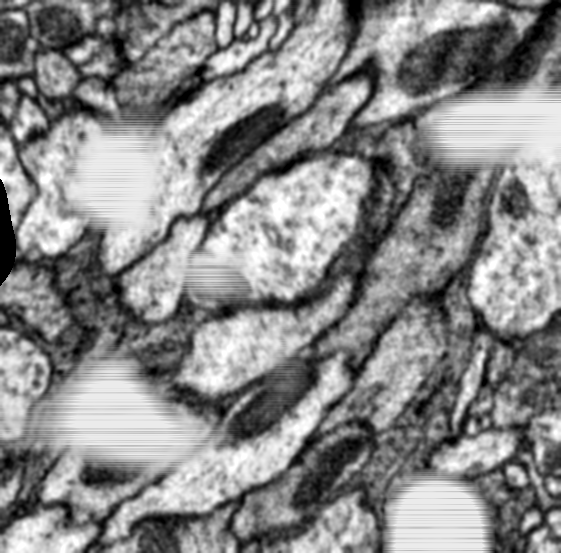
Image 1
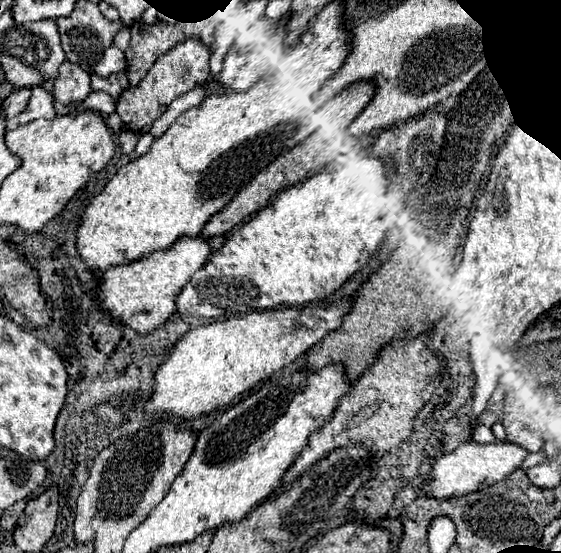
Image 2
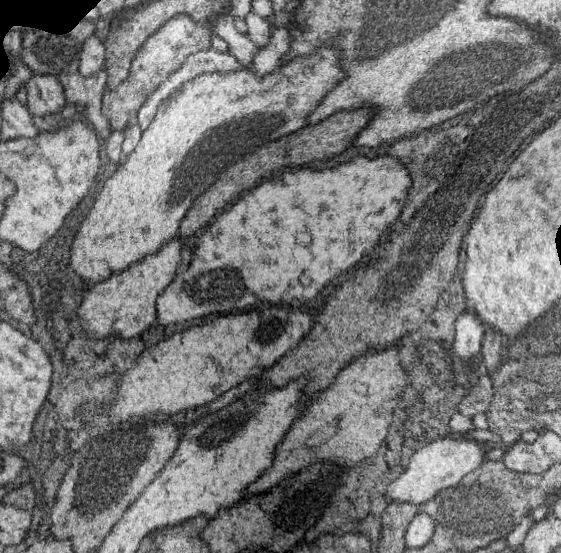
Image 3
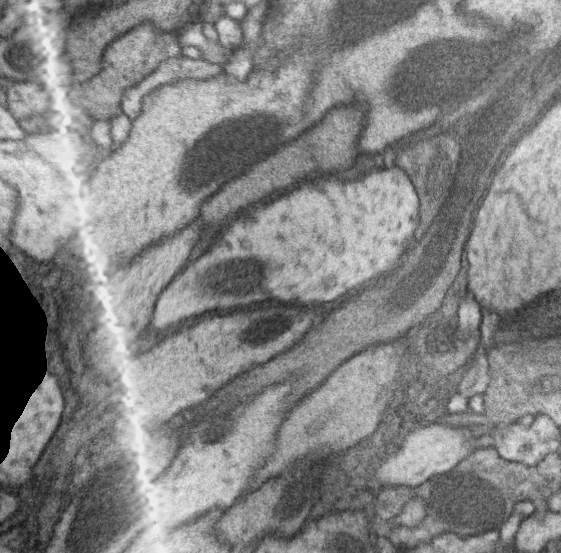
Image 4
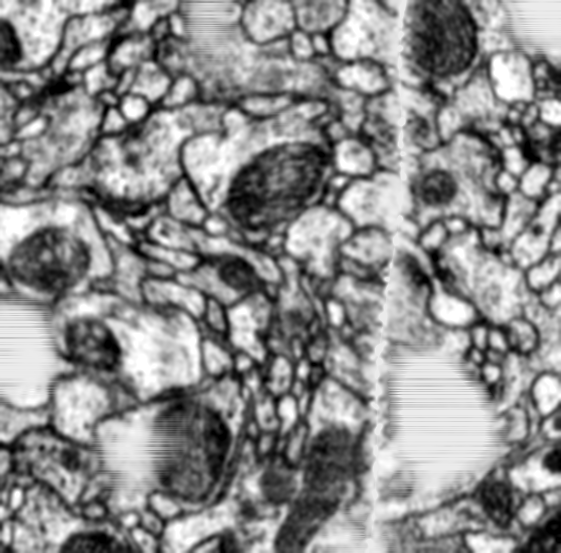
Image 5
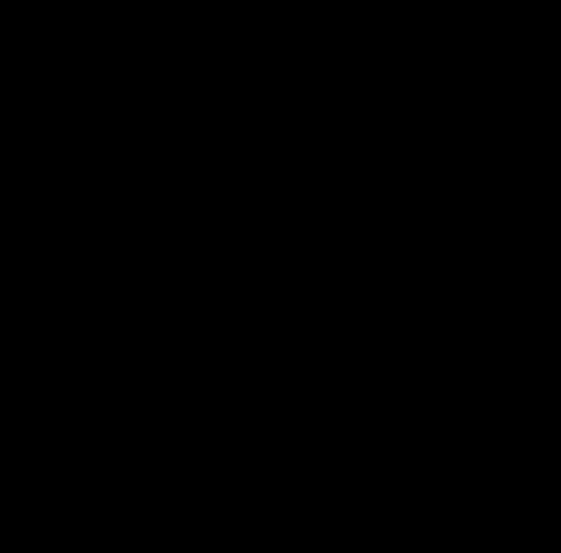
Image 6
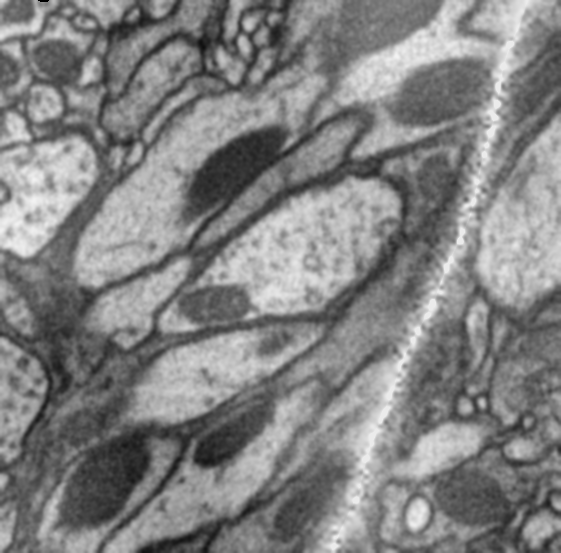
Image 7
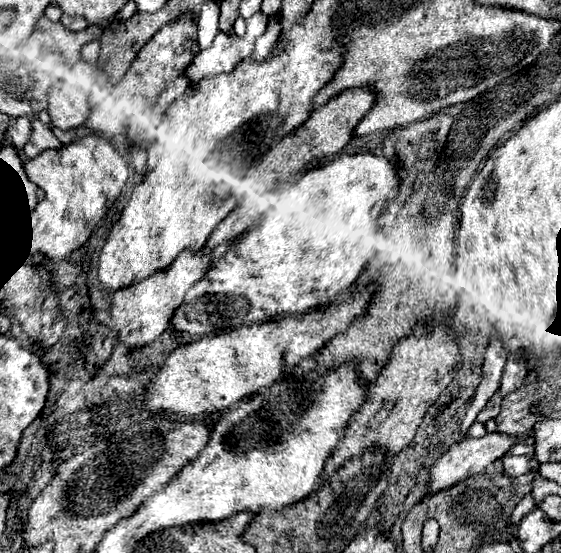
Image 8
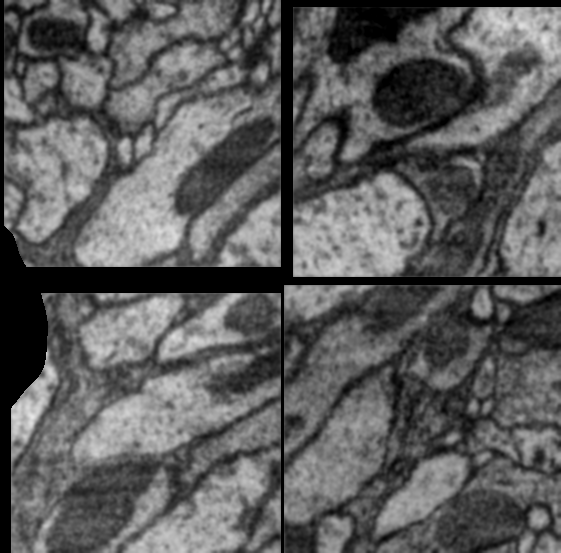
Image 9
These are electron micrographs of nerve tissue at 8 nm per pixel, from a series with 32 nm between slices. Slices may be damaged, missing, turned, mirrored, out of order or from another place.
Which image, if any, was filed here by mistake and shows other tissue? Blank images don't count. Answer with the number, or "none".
5

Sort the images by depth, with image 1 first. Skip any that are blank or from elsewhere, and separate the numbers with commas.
1, 8, 2, 7, 3, 4, 9

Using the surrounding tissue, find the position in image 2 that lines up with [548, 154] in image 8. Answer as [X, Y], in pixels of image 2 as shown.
[550, 166]

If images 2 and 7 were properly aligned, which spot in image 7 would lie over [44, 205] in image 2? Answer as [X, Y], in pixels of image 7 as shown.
[39, 234]

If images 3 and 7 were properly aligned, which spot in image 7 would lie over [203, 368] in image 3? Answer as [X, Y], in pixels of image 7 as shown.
[196, 382]

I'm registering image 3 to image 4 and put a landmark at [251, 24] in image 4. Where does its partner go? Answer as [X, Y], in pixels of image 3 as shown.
[278, 26]

